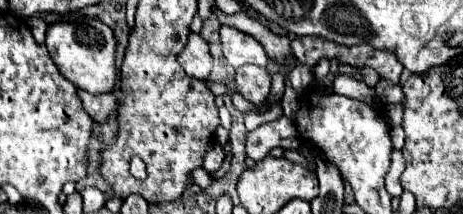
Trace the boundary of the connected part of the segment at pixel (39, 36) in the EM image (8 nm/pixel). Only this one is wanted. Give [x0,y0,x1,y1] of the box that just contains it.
[30,18,46,44]

